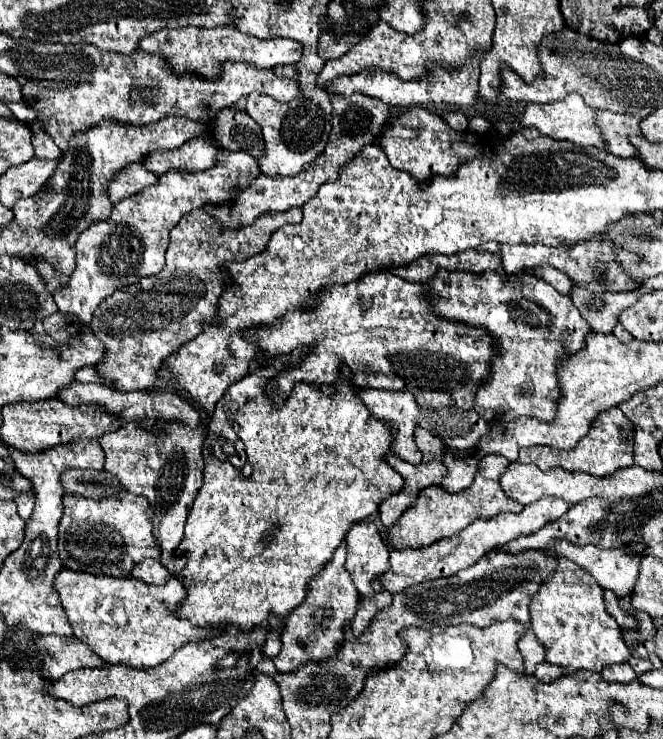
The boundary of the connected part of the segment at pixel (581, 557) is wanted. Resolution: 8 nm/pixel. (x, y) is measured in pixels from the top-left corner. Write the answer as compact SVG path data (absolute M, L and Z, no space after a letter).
M565 539L556 541L554 546L557 555L575 561L579 567L589 571L603 589L611 589L617 597L625 597L633 591L641 555L633 555L629 547L621 549L599 549L591 545L577 547Z

